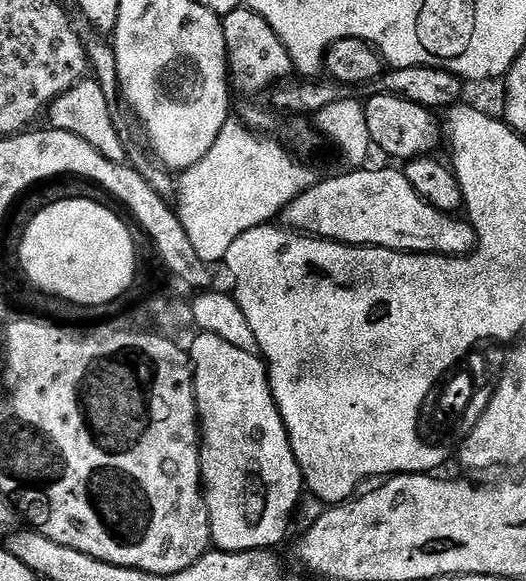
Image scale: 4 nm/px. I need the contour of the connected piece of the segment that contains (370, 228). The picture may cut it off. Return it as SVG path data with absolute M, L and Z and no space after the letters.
M389 167L365 170L349 169L346 175L322 178L284 207L280 222L290 232L328 239L330 243L382 247L411 255L468 255L477 246L474 224L464 223L456 214L440 211L423 201L411 189L404 170L392 171Z

